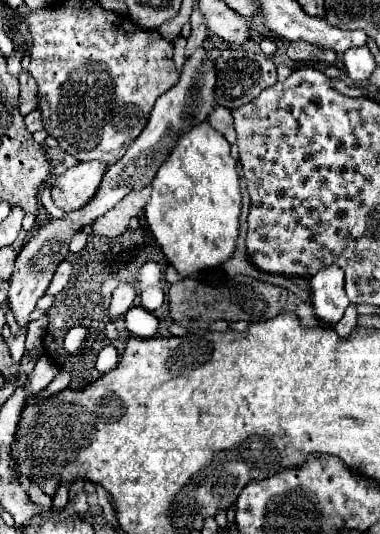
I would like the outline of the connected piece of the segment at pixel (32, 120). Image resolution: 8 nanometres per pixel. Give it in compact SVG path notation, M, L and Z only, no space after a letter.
M33 110L33 112L29 112L29 114L25 116L25 126L27 126L27 130L29 130L31 134L43 128L43 124L41 124L41 114L39 114L39 110Z

